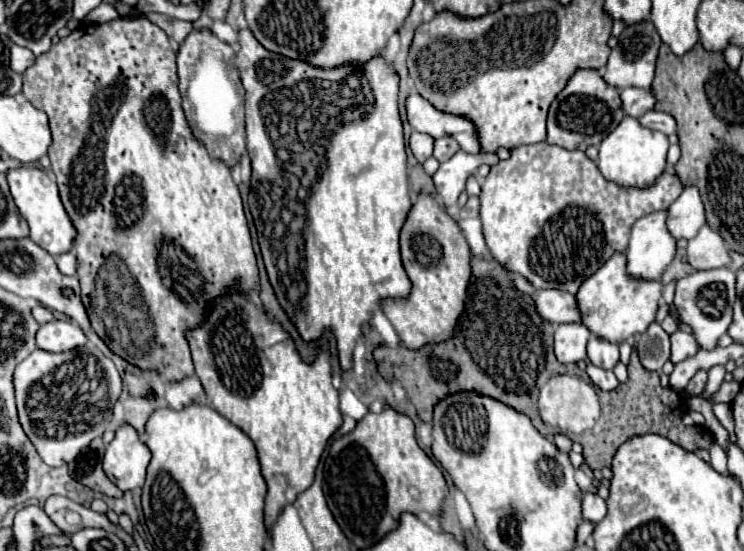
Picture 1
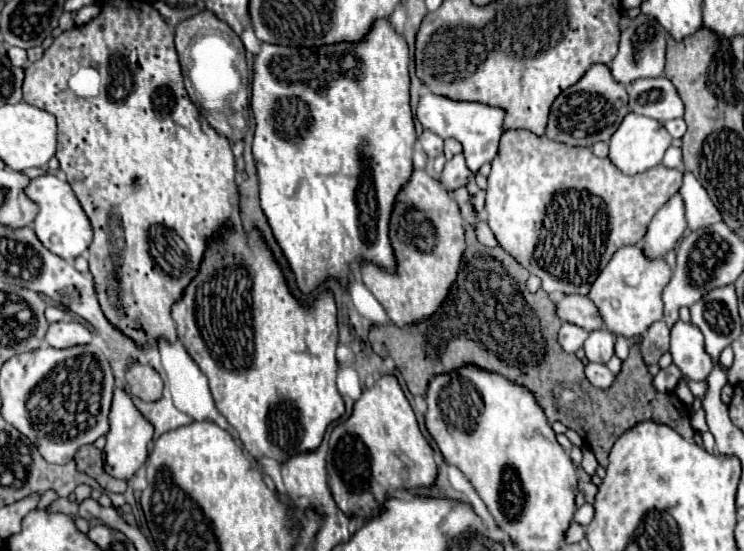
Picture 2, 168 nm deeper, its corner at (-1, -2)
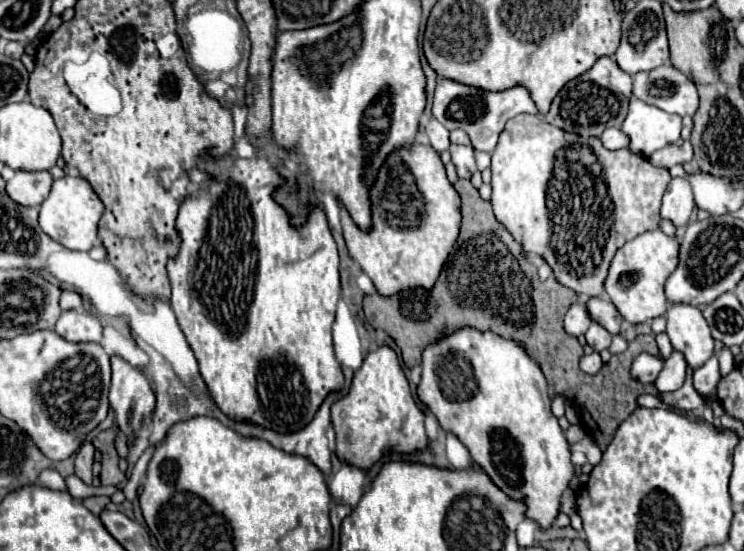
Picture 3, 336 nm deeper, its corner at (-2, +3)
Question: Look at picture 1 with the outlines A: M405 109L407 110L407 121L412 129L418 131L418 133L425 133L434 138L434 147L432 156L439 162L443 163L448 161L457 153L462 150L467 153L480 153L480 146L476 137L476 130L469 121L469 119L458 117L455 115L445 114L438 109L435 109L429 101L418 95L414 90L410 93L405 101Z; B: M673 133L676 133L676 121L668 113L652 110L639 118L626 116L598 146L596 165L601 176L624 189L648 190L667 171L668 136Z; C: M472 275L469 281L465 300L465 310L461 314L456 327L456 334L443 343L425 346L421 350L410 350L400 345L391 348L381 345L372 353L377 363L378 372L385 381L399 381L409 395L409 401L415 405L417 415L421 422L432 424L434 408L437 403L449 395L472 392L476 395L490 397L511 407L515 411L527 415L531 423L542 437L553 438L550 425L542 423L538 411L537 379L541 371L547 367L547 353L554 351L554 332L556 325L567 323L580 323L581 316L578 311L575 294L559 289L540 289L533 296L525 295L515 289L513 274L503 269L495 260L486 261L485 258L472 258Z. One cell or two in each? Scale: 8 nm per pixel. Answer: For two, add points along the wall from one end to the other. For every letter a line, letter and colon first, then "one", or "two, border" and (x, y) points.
A: two, border (434, 139), (448, 134), (456, 141), (460, 149)
B: two, border (638, 118), (637, 121), (641, 125), (663, 132), (667, 136)
C: two, border (532, 296), (532, 303), (536, 312), (555, 326)

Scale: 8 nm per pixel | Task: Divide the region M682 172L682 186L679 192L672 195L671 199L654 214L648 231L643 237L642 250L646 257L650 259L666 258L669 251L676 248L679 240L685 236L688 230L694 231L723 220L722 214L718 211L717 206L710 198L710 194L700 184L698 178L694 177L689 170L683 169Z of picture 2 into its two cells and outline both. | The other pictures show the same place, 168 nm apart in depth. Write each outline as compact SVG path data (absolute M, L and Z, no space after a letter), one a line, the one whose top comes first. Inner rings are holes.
M683 169L682 186L679 193L685 203L685 215L688 230L719 223L723 220L722 214L714 205L710 194L700 184L697 177L694 177L689 170Z
M677 192L654 214L643 237L642 250L650 259L666 258L669 251L676 248L681 237L687 232L685 203L681 194Z

